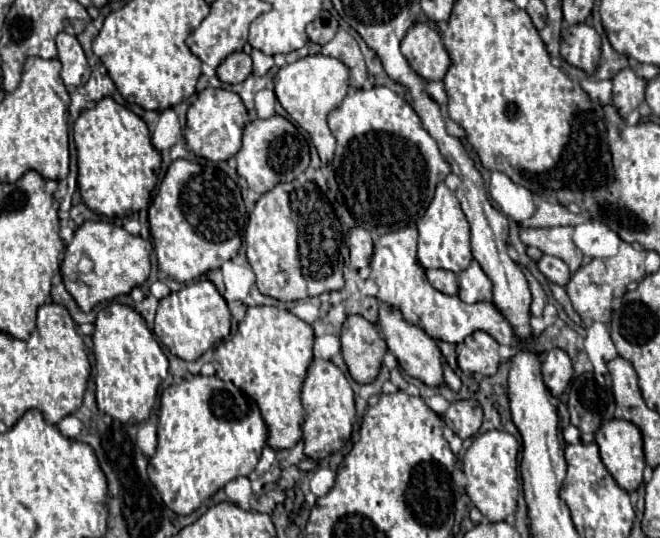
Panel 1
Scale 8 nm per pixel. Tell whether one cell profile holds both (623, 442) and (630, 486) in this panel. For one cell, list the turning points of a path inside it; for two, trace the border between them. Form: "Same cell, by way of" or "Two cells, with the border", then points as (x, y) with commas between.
Same cell, by way of (626, 465)

